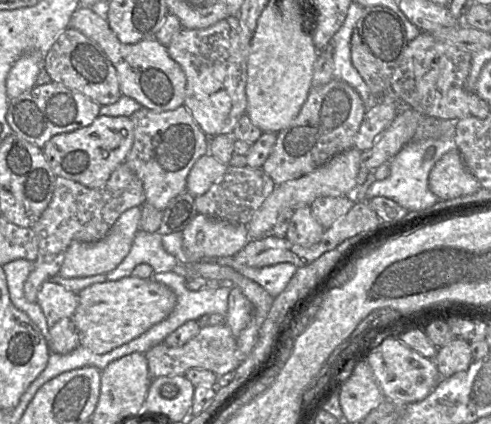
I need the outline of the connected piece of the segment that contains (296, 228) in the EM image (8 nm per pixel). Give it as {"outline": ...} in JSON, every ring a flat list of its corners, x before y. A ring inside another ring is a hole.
{"outline":[[304,205,294,210,286,238,294,244,311,246,322,238,324,231,325,228,314,217,310,206]]}

